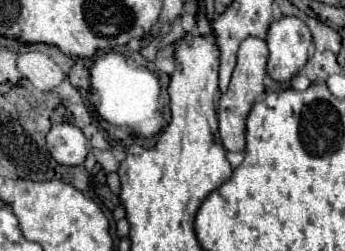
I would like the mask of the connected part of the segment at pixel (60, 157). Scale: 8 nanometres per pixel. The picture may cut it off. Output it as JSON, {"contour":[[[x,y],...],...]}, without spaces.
{"contour":[[[55,124],[47,134],[47,146],[53,158],[65,166],[83,164],[87,156],[87,138],[73,124]]]}

